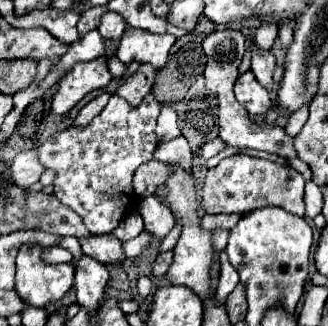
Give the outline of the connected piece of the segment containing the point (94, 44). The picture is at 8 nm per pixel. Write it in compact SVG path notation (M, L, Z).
M96 29L90 31L90 33L86 33L80 41L76 41L76 43L70 45L68 53L64 57L60 57L58 63L54 63L54 67L50 69L50 73L42 81L42 89L48 91L64 73L68 73L72 69L72 65L76 61L90 61L90 59L100 57L104 53L106 53L106 49L104 49L104 39L100 37L100 33Z

